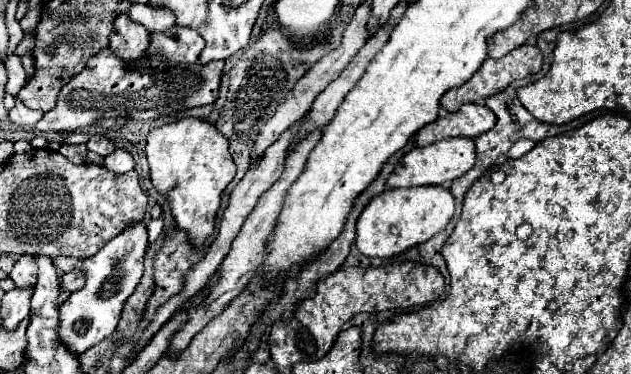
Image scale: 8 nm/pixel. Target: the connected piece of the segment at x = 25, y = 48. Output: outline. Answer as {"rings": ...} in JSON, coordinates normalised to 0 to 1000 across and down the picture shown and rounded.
{"rings":[[[52,80],[52,86],[46,86],[46,91],[40,91],[40,102],[33,107],[33,118],[27,123],[27,147],[49,150],[52,123],[55,123],[55,80]]]}

